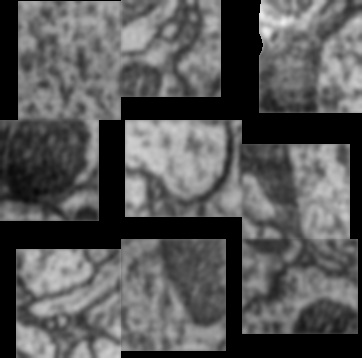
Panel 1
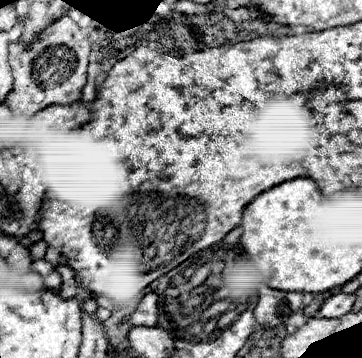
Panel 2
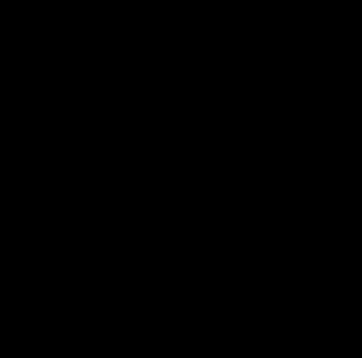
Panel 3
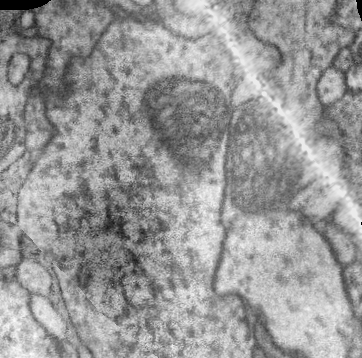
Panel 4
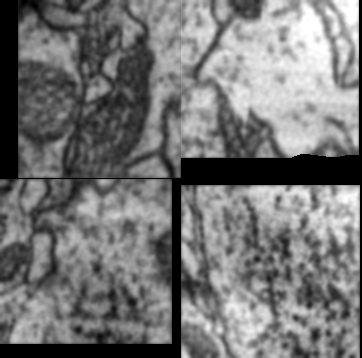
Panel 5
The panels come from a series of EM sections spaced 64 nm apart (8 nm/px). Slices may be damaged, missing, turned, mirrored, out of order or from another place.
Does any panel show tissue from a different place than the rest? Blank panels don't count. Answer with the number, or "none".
none

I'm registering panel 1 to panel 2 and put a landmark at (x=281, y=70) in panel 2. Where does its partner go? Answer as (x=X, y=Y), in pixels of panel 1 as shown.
(x=327, y=209)

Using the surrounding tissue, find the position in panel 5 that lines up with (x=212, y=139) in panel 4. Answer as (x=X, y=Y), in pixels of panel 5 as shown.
(x=61, y=130)

